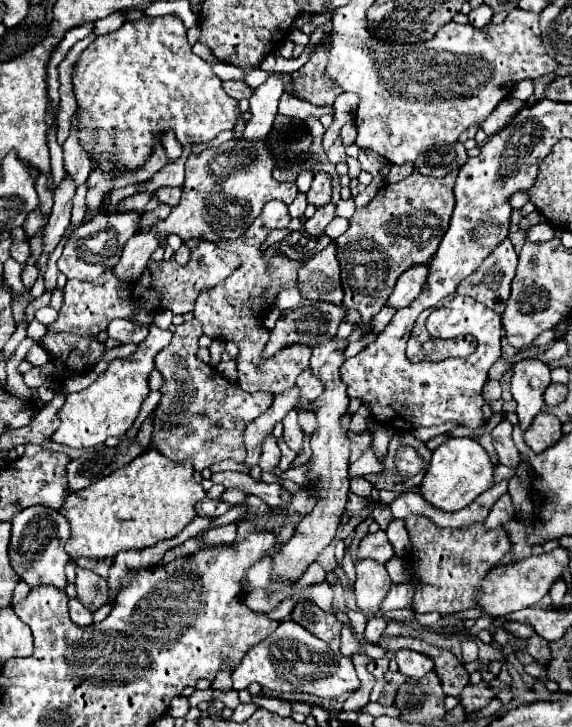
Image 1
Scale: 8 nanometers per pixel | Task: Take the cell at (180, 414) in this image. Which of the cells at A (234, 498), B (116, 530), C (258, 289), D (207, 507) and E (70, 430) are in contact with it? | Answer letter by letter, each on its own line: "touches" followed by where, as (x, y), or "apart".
A: apart
B: touches (174, 460)
C: touches (254, 391)
D: apart
E: touches (161, 350)

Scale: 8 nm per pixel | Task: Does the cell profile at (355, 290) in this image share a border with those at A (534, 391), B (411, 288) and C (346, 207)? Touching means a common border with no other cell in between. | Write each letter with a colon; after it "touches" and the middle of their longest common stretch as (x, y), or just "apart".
A: apart
B: touches (401, 274)
C: touches (353, 214)

